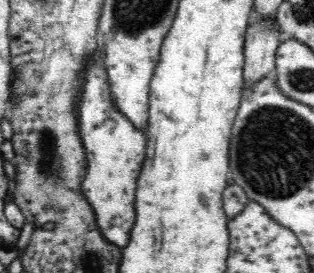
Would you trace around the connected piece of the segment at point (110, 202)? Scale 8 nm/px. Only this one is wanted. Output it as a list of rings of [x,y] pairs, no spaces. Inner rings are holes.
[[[98,49],[86,59],[80,71],[78,95],[74,95],[74,116],[87,157],[86,179],[81,188],[96,213],[104,237],[123,248],[130,241],[135,223],[135,191],[144,163],[147,135],[117,109],[104,61],[105,53]]]

